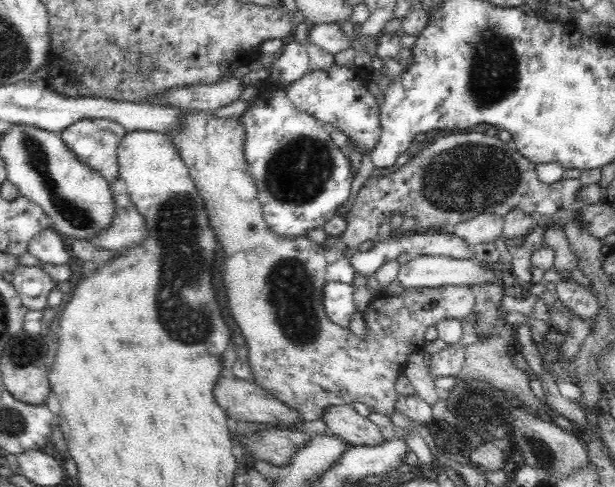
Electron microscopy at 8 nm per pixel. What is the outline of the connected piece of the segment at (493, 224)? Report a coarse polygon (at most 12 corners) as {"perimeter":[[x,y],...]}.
{"perimeter":[[485,212],[453,234],[474,246],[502,235],[504,216]]}

